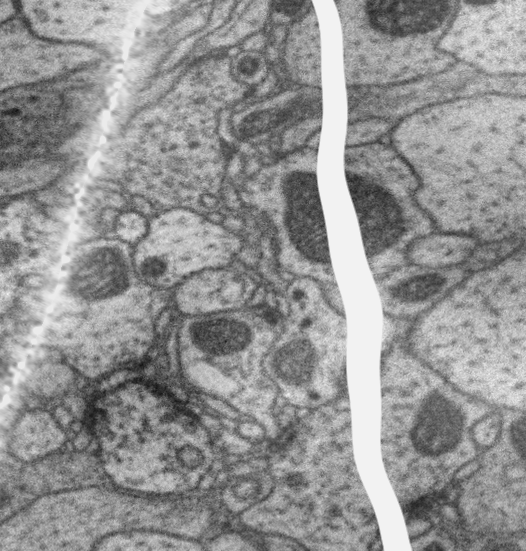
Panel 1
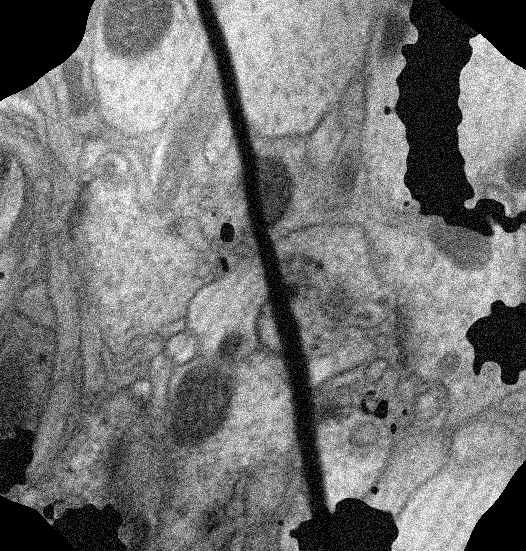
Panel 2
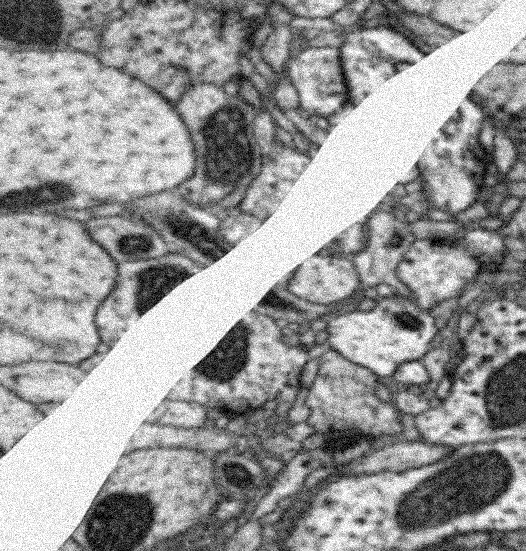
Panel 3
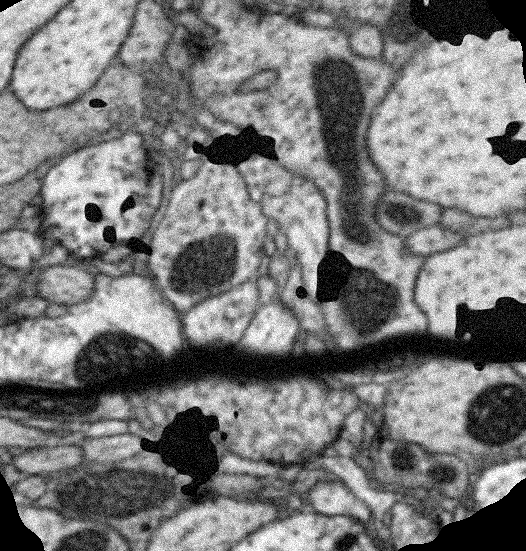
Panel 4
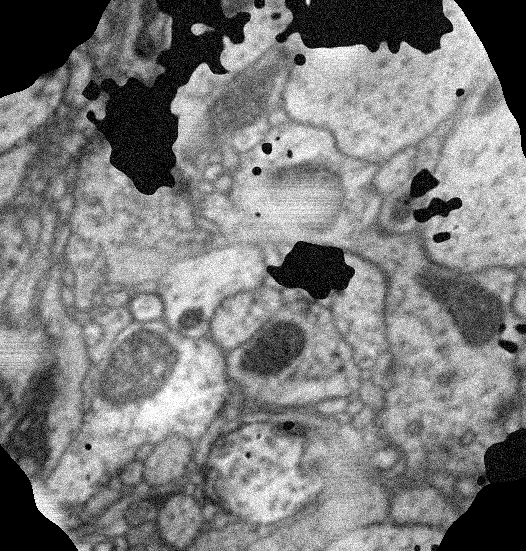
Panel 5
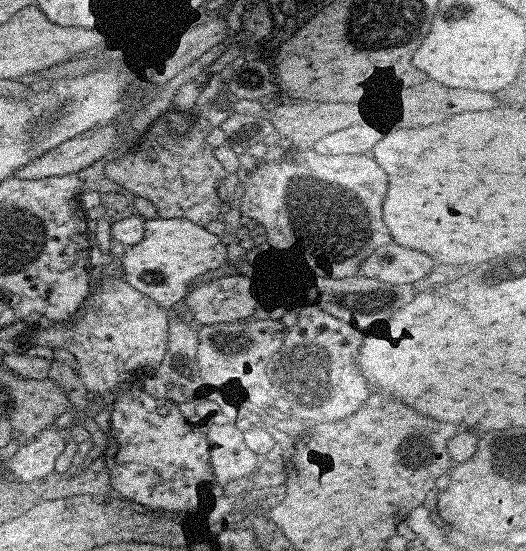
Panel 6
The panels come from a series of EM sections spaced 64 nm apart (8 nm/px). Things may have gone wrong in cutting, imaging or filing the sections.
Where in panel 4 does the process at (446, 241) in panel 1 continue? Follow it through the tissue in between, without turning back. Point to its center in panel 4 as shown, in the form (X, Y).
(433, 239)

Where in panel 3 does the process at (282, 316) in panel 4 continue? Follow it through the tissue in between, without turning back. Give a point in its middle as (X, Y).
(396, 332)

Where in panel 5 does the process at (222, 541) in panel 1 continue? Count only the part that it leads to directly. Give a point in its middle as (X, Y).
(413, 506)

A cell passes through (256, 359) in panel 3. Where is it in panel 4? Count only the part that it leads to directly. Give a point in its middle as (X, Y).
(314, 117)

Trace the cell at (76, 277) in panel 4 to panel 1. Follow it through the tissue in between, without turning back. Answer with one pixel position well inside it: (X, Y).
(50, 381)

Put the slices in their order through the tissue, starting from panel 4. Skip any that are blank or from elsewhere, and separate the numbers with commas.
4, 5, 2, 1, 6, 3

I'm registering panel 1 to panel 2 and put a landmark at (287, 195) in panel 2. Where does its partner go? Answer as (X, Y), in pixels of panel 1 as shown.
(379, 249)

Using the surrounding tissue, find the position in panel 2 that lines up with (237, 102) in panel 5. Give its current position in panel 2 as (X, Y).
(194, 121)

